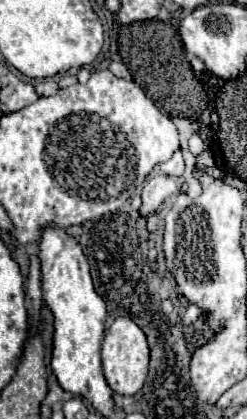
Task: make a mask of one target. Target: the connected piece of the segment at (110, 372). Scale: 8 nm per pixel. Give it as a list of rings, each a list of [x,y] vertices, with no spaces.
[[[118,317],[106,331],[102,343],[102,371],[108,381],[108,387],[120,395],[138,393],[146,381],[148,361],[150,361],[150,349],[144,331],[130,317]]]

